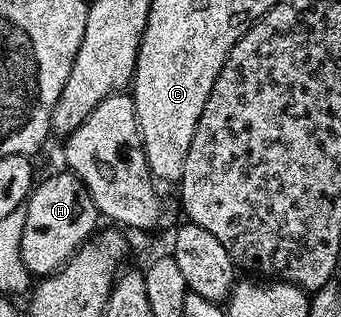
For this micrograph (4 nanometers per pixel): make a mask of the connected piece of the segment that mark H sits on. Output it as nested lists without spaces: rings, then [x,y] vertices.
[[[64,171],[54,173],[43,179],[42,183],[33,188],[25,206],[26,222],[22,236],[22,261],[26,269],[35,278],[42,279],[59,270],[71,257],[77,253],[80,246],[86,244],[88,238],[95,232],[94,224],[100,221],[100,214],[94,205],[92,195],[86,189],[86,182],[77,173]]]

